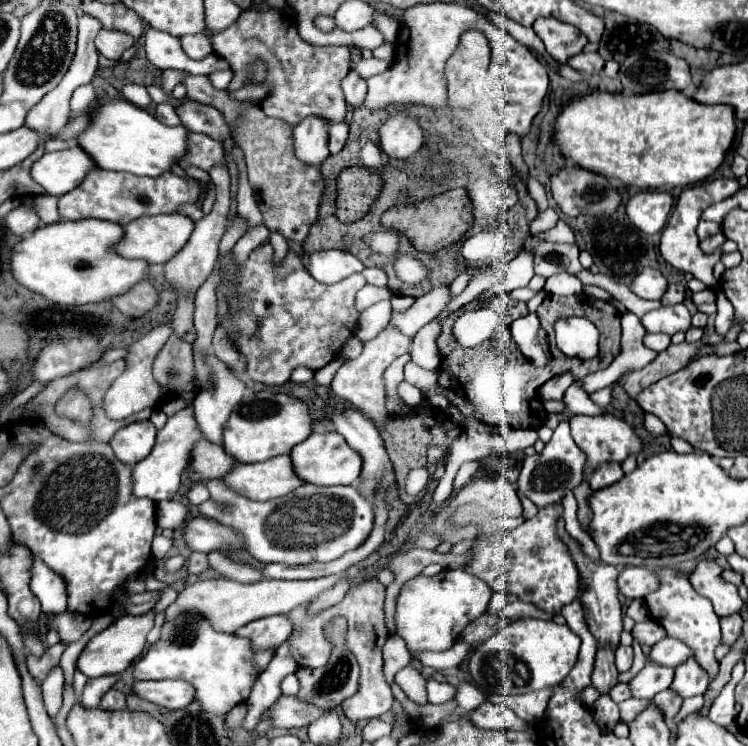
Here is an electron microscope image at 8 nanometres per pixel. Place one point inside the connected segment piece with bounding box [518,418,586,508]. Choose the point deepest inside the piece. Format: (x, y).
(544, 478)

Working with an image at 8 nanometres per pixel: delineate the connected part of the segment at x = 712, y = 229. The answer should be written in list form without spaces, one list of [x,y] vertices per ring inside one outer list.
[[[700,220],[700,224],[698,224],[698,238],[700,238],[700,240],[704,240],[704,238],[708,238],[708,236],[716,234],[716,232],[720,232],[720,224]]]

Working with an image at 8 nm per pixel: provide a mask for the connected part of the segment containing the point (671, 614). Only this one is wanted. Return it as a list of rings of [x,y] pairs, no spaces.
[[[660,570],[660,588],[646,596],[648,610],[652,614],[652,620],[656,620],[670,638],[678,638],[680,642],[686,642],[694,650],[694,658],[700,660],[702,666],[709,675],[709,681],[713,681],[719,672],[719,662],[715,658],[716,646],[720,644],[720,622],[716,612],[712,610],[712,604],[708,598],[694,592],[692,584],[686,578],[676,576],[672,570]]]

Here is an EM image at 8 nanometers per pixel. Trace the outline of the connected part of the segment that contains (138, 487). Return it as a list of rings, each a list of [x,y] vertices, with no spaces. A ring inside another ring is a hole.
[[[184,408],[178,414],[174,414],[172,418],[168,418],[166,426],[156,432],[156,442],[154,442],[150,456],[146,456],[142,462],[132,466],[132,494],[136,498],[150,498],[154,502],[172,500],[174,494],[178,492],[180,476],[190,462],[192,446],[200,438],[202,438],[202,434],[196,426],[192,408]]]

